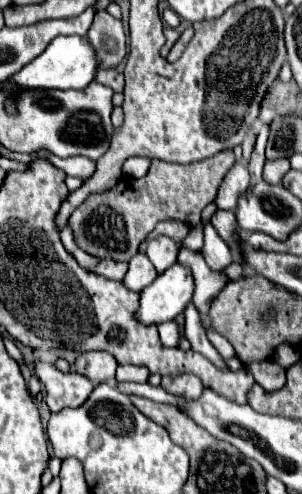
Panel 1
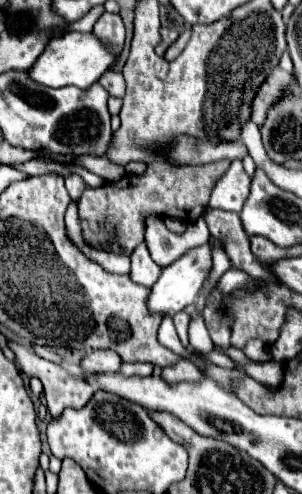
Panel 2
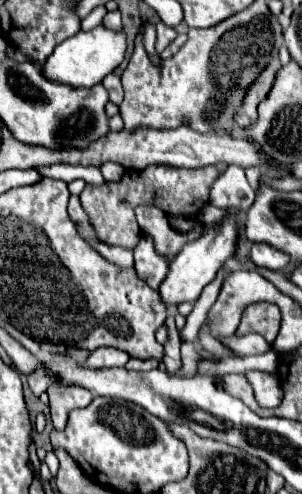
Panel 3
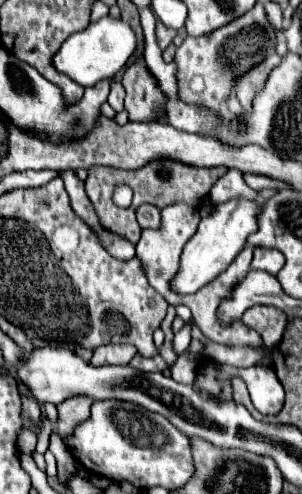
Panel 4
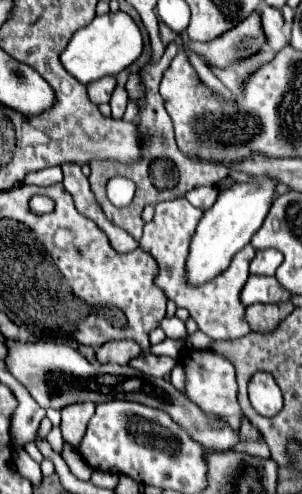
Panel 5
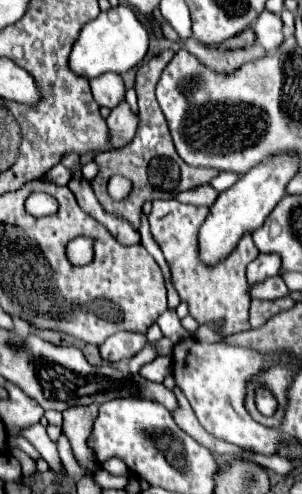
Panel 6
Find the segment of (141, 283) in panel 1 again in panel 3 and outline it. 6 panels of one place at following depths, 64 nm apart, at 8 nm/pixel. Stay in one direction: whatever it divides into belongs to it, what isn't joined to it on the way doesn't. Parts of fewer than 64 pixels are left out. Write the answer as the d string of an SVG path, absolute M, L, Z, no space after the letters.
M144 234L140 244L134 248L134 270L154 290L160 286L160 280L164 280L164 272L168 270L168 260L154 252L148 234Z

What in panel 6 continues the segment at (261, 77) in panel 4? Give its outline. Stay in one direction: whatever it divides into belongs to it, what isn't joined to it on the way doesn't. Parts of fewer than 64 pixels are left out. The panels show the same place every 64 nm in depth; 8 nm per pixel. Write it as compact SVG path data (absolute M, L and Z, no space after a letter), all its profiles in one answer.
M188 38L184 44L182 44L188 52L192 52L204 66L208 66L212 72L216 74L234 74L240 66L252 62L252 60L258 60L262 58L264 54L268 54L262 46L254 44L254 46L248 46L244 50L232 50L232 52L216 52L216 50L210 50L206 48L204 44L200 44L198 40L194 38Z

